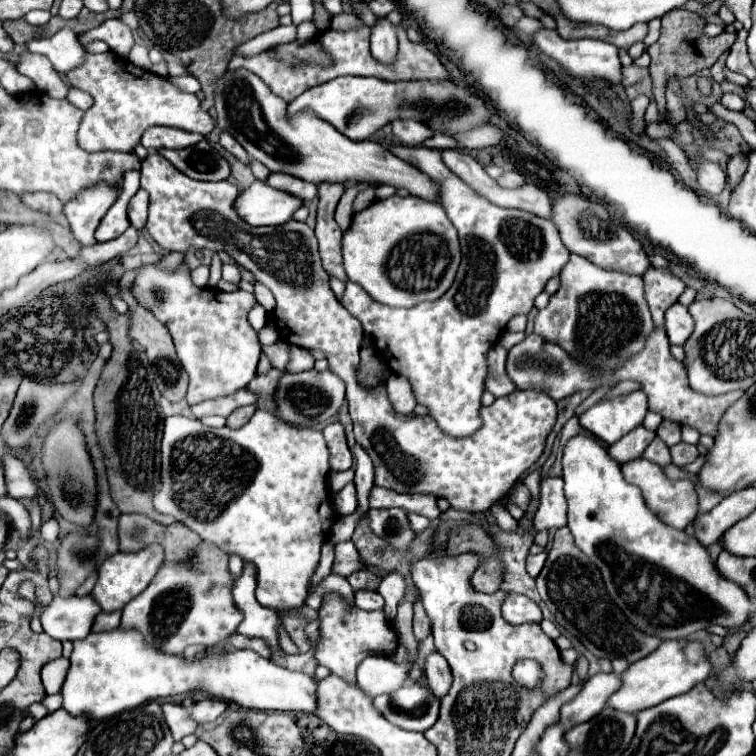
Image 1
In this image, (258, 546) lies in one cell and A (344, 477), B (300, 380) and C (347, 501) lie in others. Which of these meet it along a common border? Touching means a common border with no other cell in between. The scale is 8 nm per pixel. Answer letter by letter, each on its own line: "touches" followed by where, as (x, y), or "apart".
A: touches (327, 485)
B: touches (300, 425)
C: touches (333, 506)

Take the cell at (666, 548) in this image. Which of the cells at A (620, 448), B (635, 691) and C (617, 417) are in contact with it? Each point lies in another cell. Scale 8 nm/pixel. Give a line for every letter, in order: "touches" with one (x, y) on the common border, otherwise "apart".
A: touches (611, 456)
B: touches (676, 640)
C: touches (598, 438)

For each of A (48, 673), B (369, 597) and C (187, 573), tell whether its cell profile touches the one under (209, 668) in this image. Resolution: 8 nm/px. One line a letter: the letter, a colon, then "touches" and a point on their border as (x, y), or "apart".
A: touches (65, 675)
B: apart
C: touches (138, 632)

